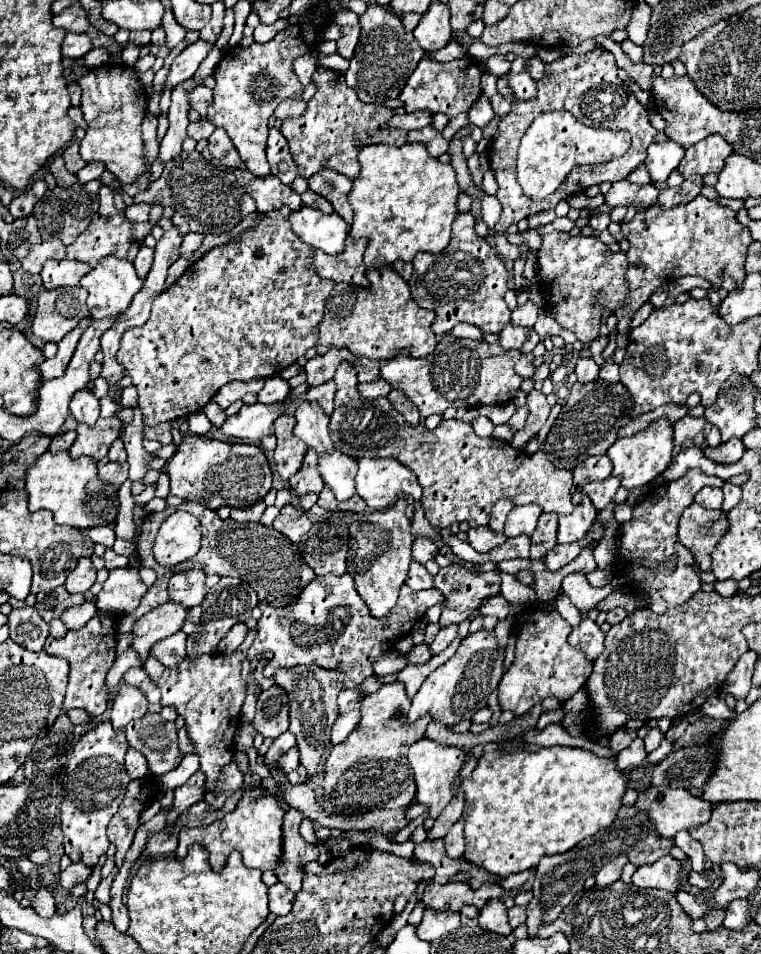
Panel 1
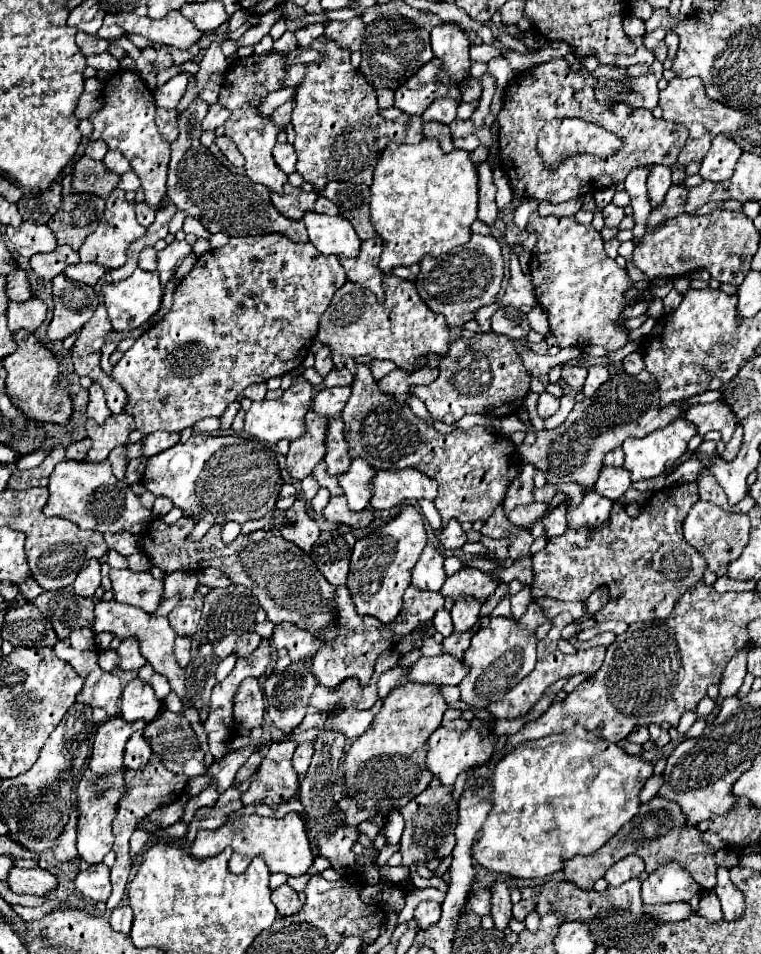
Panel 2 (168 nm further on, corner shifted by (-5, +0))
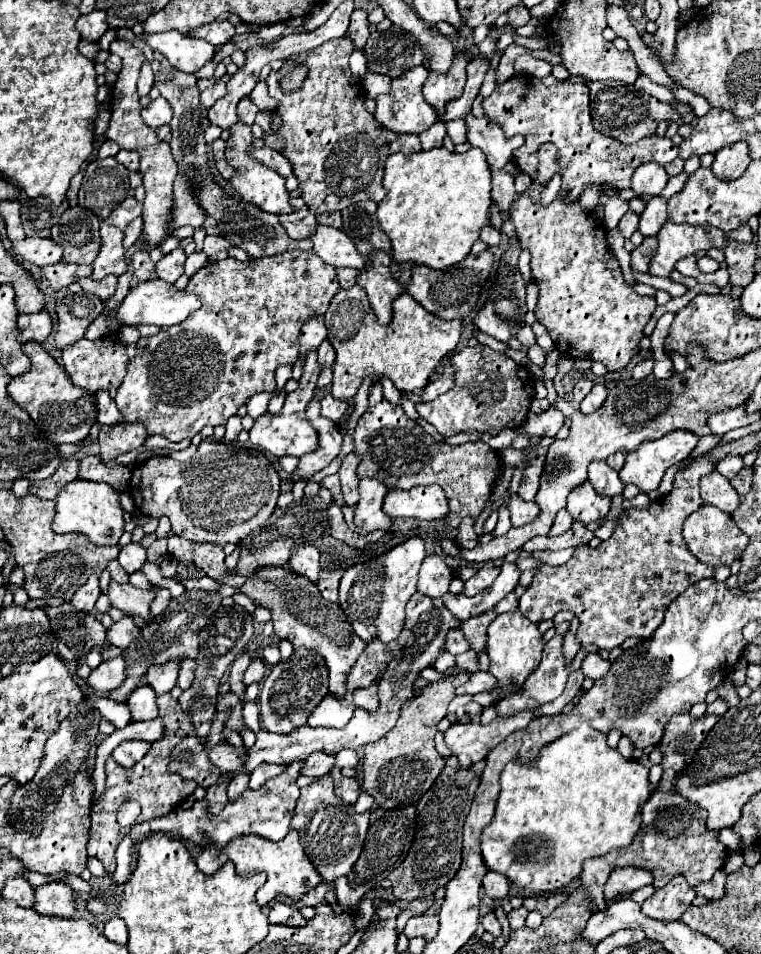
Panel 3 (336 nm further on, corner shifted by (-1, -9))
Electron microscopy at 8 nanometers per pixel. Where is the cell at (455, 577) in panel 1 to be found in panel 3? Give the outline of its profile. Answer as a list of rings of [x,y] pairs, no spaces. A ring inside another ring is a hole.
[[[485,564],[483,568],[479,568],[479,572],[477,572],[473,578],[469,578],[469,580],[465,582],[463,594],[465,594],[465,596],[475,596],[475,594],[487,590],[487,588],[493,584],[493,580],[497,578],[497,574],[499,574],[499,568],[497,568],[497,566]]]

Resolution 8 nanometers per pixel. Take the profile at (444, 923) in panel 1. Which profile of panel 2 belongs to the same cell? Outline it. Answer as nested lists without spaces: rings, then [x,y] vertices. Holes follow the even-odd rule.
[[[425,901],[421,905],[417,905],[415,909],[415,921],[419,925],[419,929],[427,929],[429,925],[439,921],[439,913],[441,913],[441,905],[435,901]]]

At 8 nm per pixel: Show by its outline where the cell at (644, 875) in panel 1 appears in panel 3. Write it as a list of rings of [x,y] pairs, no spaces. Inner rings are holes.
[[[673,876],[671,882],[659,890],[651,898],[647,898],[641,906],[643,914],[653,920],[679,920],[681,914],[691,906],[695,898],[695,890],[687,884],[683,876]]]

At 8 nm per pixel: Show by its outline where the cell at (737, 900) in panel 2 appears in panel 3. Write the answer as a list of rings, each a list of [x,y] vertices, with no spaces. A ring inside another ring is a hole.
[[[719,870],[719,872],[715,872],[715,876],[709,880],[709,882],[703,882],[703,884],[699,884],[697,888],[695,888],[695,892],[699,894],[699,896],[705,896],[707,900],[719,900],[719,898],[723,898],[725,896],[725,890],[723,890],[723,886],[725,886],[725,872],[723,870]]]

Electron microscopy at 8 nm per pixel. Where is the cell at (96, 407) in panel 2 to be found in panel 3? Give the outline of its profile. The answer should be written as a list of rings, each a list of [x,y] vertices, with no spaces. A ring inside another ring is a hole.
[[[107,392],[95,394],[95,408],[97,408],[97,422],[99,424],[119,424],[123,422],[123,416],[117,412],[115,402],[109,398]]]

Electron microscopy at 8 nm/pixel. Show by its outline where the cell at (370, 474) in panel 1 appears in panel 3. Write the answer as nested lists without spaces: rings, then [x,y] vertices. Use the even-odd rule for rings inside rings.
[[[415,486],[411,490],[391,488],[383,500],[383,512],[391,518],[413,516],[439,520],[447,514],[447,498],[439,486]]]

